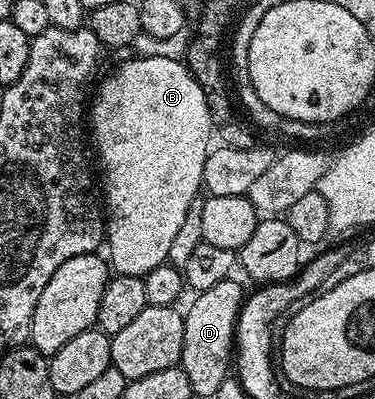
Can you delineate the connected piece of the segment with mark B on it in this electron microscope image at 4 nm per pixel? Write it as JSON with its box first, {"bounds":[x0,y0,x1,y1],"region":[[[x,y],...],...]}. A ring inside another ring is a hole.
{"bounds":[89,55,213,277],"region":[[[136,55],[134,59],[117,65],[107,77],[104,75],[98,81],[97,91],[89,104],[89,136],[93,141],[94,155],[95,152],[99,155],[99,164],[103,167],[101,196],[105,201],[105,248],[106,251],[111,251],[111,256],[109,255],[110,267],[121,276],[144,277],[149,270],[168,263],[169,246],[173,243],[173,238],[177,235],[181,222],[185,222],[185,218],[189,214],[189,206],[200,195],[199,192],[203,188],[205,158],[213,147],[213,141],[211,141],[211,136],[213,140],[213,121],[209,114],[209,106],[205,102],[203,88],[195,81],[193,74],[188,70],[186,63],[182,59],[174,60],[173,58],[140,55]]]}

